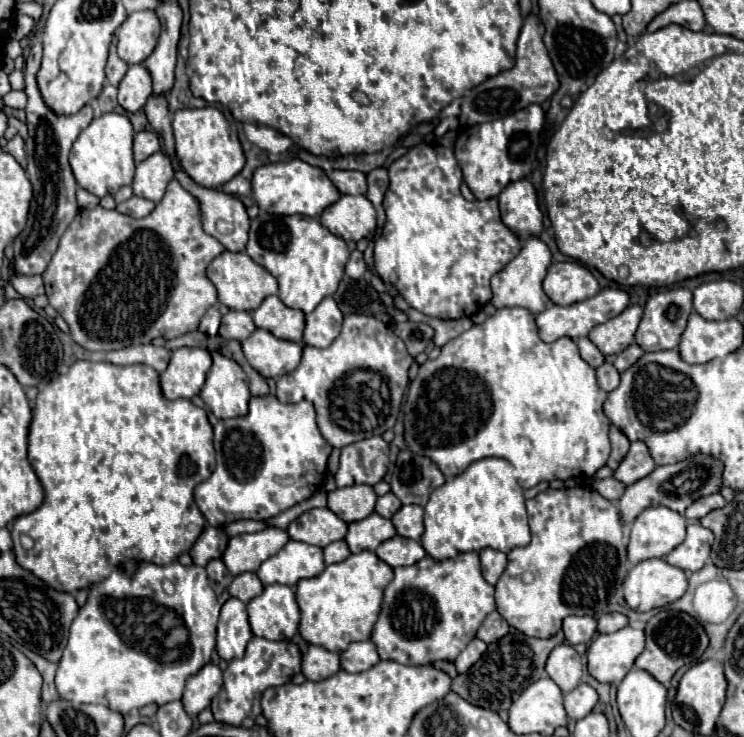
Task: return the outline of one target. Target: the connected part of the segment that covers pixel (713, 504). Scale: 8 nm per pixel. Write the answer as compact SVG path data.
M710 494L710 496L704 496L696 502L692 502L692 506L688 506L688 510L684 512L684 516L688 520L700 520L704 518L708 512L716 510L716 508L722 508L726 504L726 500L722 498L722 494Z

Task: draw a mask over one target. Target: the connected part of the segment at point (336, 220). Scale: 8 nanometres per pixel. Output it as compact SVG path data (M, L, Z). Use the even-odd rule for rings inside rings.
M342 196L336 204L328 206L320 216L322 226L344 240L362 240L376 228L376 210L372 202L362 196Z

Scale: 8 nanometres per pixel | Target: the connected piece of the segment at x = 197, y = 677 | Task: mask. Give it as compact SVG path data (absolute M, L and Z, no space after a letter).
M206 664L198 674L194 674L184 688L184 708L194 718L204 708L210 706L212 698L220 692L222 670L216 664Z

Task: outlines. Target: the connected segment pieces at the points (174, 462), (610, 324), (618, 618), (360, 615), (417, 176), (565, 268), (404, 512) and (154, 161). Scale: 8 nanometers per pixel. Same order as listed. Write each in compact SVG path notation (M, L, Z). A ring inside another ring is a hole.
M78 360L70 366L70 370L56 380L52 380L48 386L44 386L36 396L36 406L32 410L32 422L28 430L28 460L40 478L44 486L44 502L38 510L18 516L10 530L14 540L14 554L22 568L34 572L38 578L42 578L46 584L60 592L74 592L80 588L88 588L112 574L114 568L124 566L126 574L132 574L136 568L136 562L152 562L152 564L168 564L174 562L180 554L188 552L200 532L204 530L204 516L200 514L200 508L196 506L192 492L194 488L204 482L214 466L214 446L212 446L212 426L208 422L208 416L202 408L194 406L190 400L166 400L160 390L160 374L144 364L132 364L132 366L116 366L110 362L90 362L90 360ZM20 534L26 534L34 540L32 550L24 550L20 544Z
M628 306L622 314L610 318L604 324L592 328L588 338L598 346L604 356L618 354L634 342L634 334L640 322L642 306Z
M610 612L610 614L604 614L600 620L598 620L598 632L616 632L620 628L628 626L628 616L620 614L620 612Z
M360 552L352 554L344 562L326 566L326 570L316 578L300 580L296 586L296 600L302 612L300 636L308 644L316 644L332 652L342 652L348 644L358 640L370 640L382 608L384 588L392 576L392 568L374 552Z
M420 144L410 148L390 168L390 186L384 196L386 224L380 238L374 244L374 268L382 282L396 288L398 296L408 302L414 310L440 318L464 318L474 316L492 298L490 278L500 272L522 248L516 232L512 232L500 218L498 200L468 202L460 191L461 168L452 148L442 144Z
M558 262L548 268L544 278L544 292L554 304L568 306L600 292L596 278L578 262Z
M410 504L410 506L402 506L394 516L392 522L396 526L396 532L404 538L412 538L412 540L420 540L420 536L424 534L424 524L422 524L422 516L424 516L424 508Z
M156 152L136 166L132 190L136 196L160 202L172 178L174 178L174 168L170 164L170 158L162 152Z

